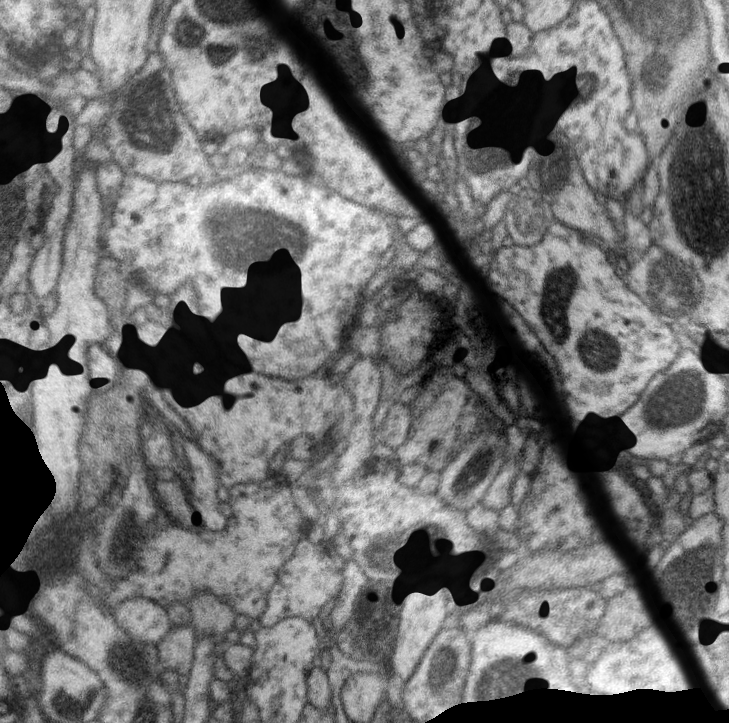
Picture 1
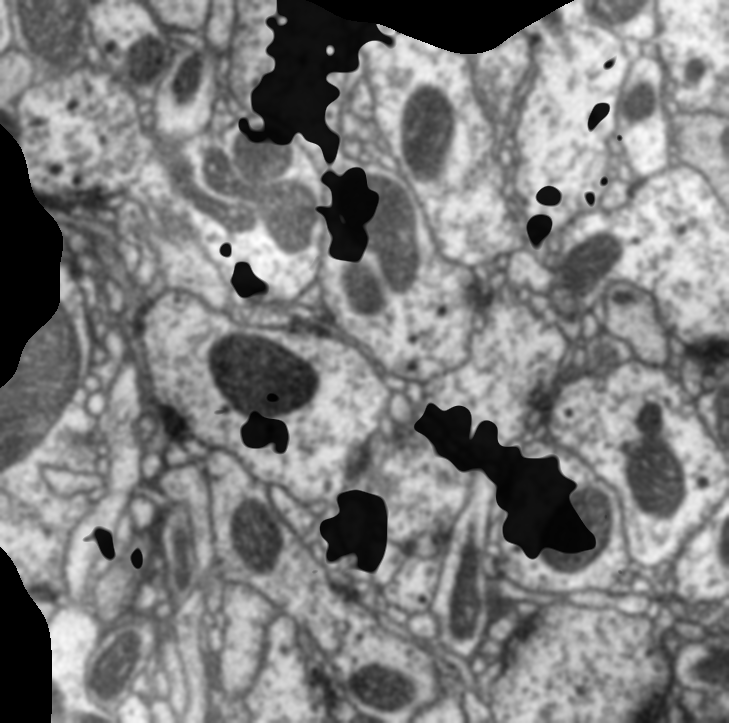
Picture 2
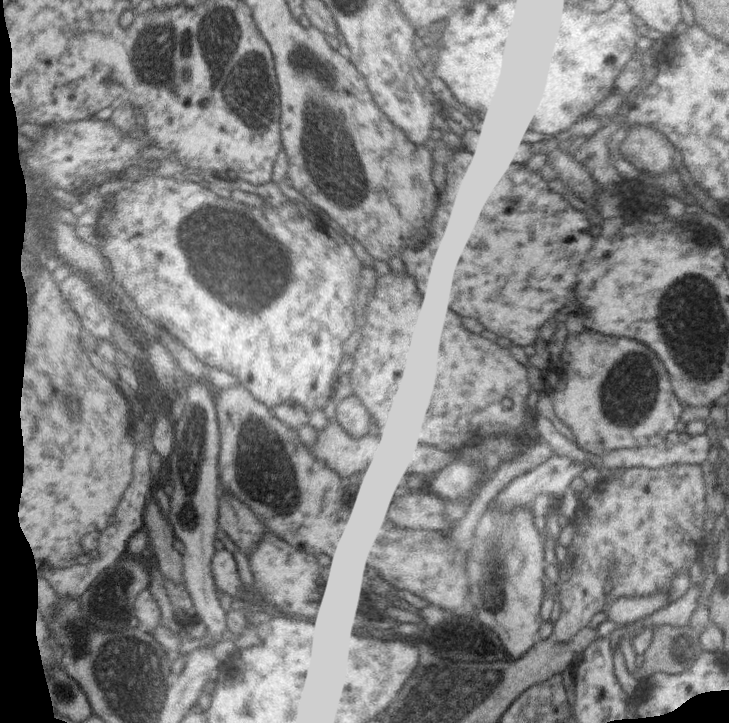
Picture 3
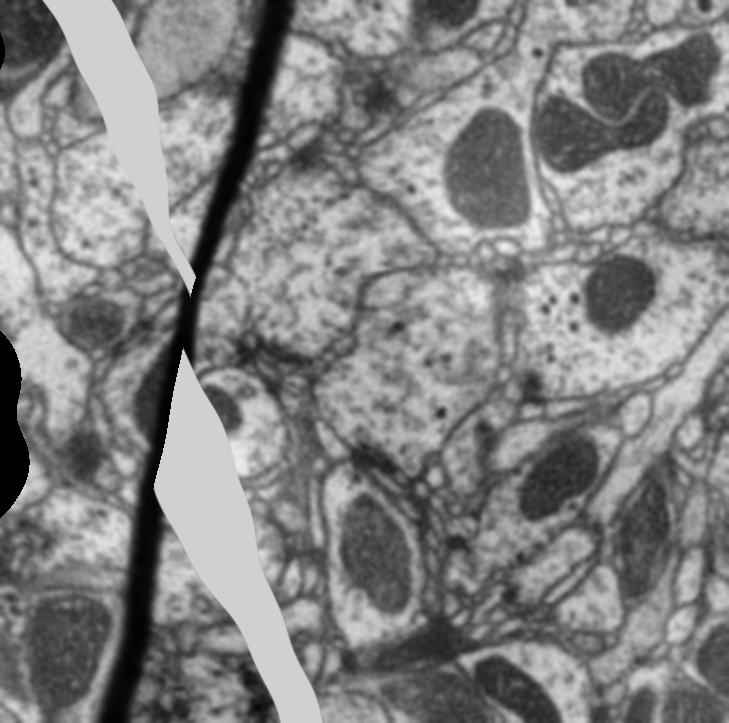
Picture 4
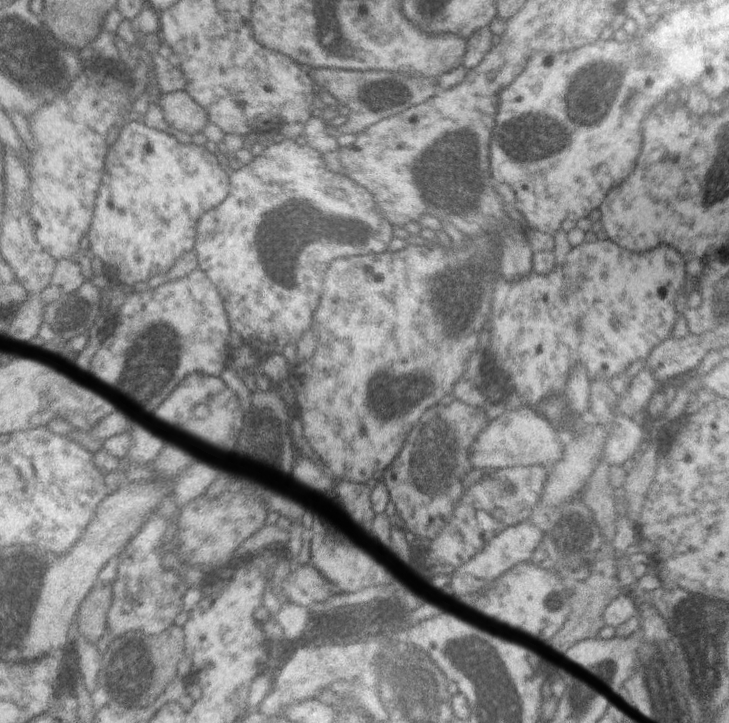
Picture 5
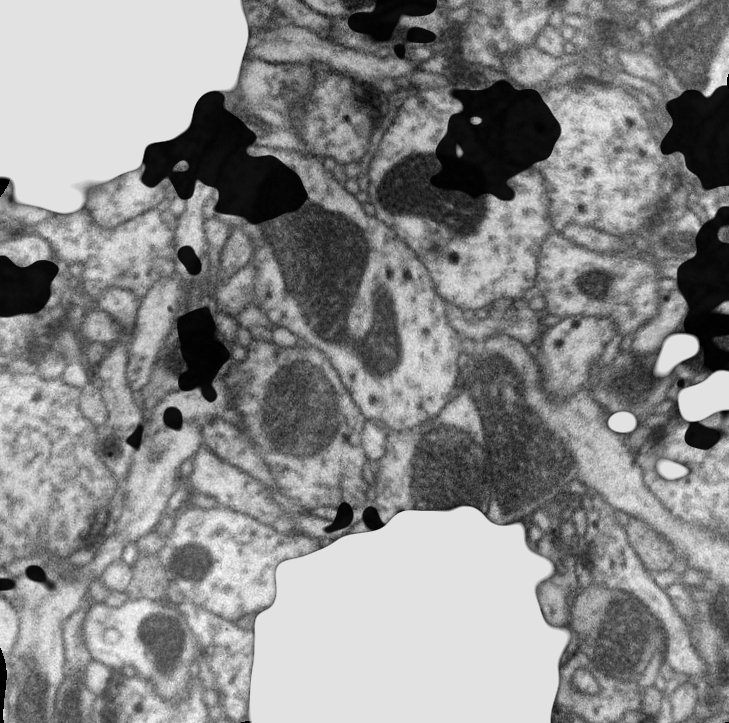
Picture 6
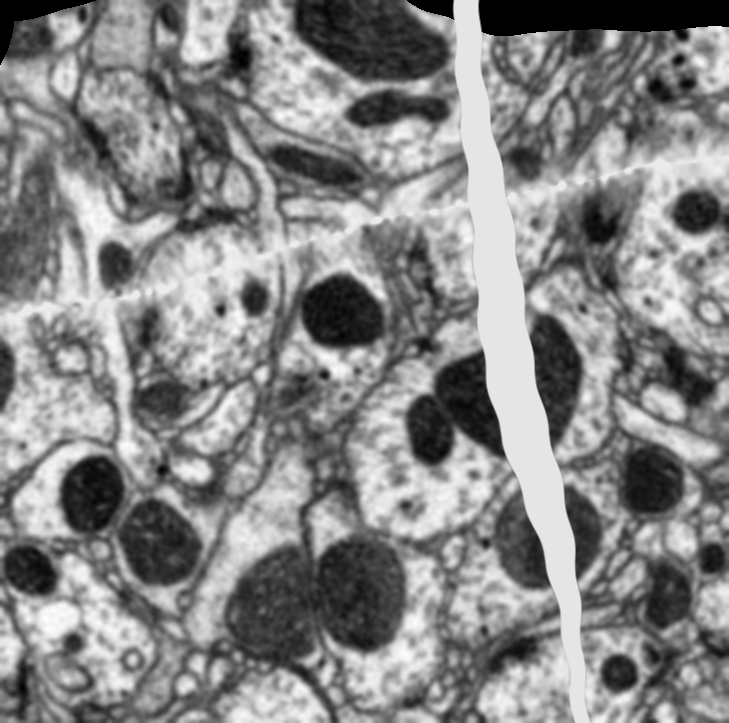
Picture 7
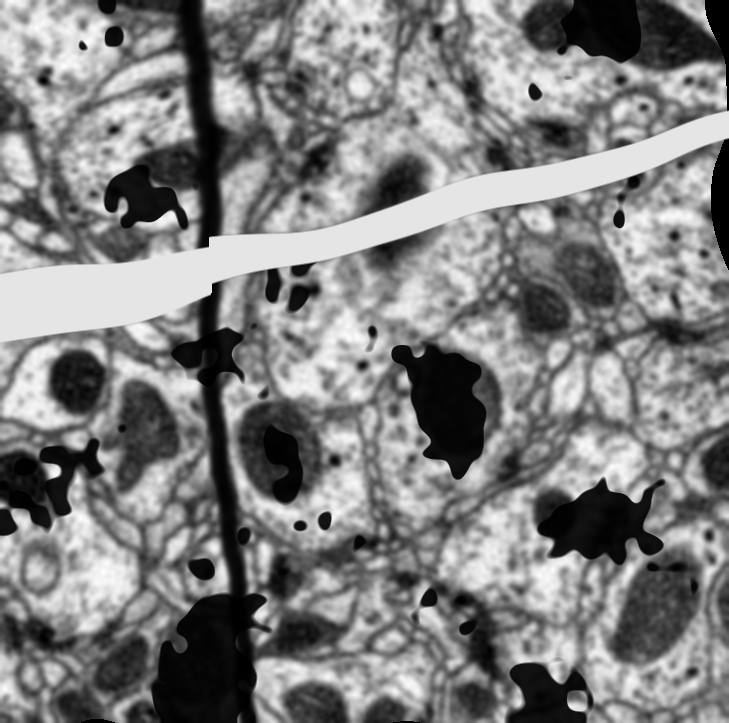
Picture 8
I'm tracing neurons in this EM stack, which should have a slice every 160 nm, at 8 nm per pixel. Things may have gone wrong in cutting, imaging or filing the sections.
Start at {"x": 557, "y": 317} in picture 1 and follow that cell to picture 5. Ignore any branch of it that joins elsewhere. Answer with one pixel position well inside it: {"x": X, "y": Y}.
{"x": 155, "y": 338}

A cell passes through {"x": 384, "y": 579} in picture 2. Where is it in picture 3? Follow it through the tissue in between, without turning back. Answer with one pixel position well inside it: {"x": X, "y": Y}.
{"x": 331, "y": 446}

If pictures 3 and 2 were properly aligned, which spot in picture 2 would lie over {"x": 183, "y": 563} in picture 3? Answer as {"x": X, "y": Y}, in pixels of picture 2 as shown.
{"x": 165, "y": 646}

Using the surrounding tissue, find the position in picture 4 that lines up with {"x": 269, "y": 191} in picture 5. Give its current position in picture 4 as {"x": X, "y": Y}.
{"x": 296, "y": 208}

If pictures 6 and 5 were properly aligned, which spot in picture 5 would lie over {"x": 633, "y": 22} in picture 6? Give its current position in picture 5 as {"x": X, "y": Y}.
{"x": 98, "y": 53}

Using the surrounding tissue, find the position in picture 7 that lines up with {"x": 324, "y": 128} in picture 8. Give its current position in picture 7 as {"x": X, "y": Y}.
{"x": 435, "y": 319}

